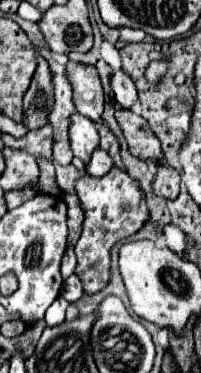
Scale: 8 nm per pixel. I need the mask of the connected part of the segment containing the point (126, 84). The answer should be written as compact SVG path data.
M114 71L112 77L110 77L110 87L114 91L114 97L116 101L124 107L124 109L130 109L136 101L136 87L130 79L128 73L124 71Z

